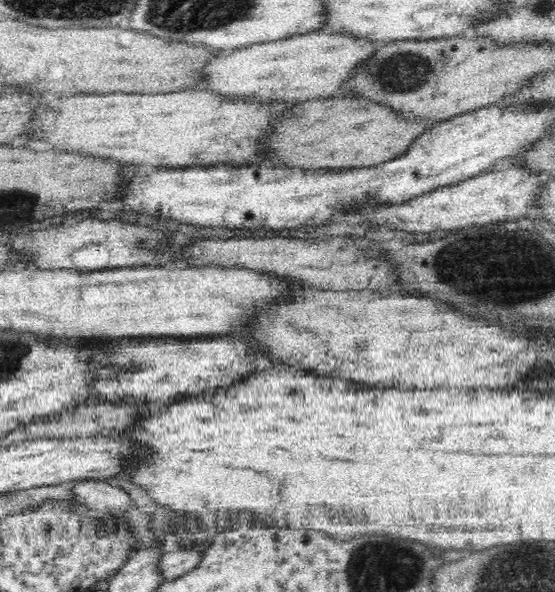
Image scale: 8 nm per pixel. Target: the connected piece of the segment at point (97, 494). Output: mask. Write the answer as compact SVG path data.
M87 479L71 486L72 496L81 502L84 509L97 510L99 512L121 512L134 507L131 497L125 490L107 484L103 479Z

